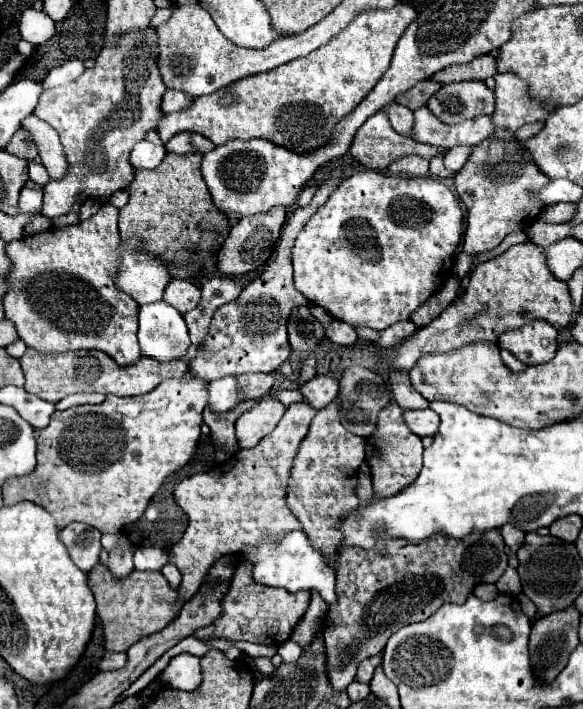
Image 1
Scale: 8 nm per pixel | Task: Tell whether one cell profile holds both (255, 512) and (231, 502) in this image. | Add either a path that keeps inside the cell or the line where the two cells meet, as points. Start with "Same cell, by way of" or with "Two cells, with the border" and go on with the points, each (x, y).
Same cell, by way of (243, 509)

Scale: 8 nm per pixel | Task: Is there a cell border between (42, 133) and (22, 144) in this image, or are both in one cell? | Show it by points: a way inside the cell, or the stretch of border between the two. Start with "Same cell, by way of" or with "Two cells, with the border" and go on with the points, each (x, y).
Two cells, with the border (22, 127), (26, 131), (30, 132), (33, 142), (37, 145), (39, 151), (38, 160)

